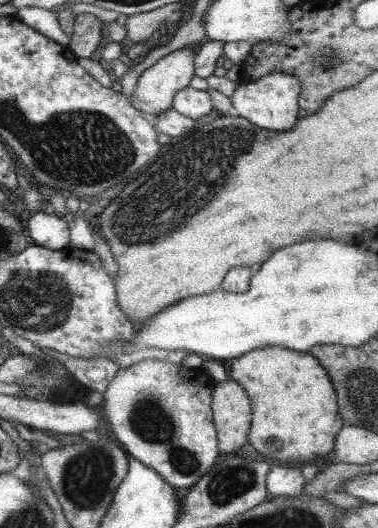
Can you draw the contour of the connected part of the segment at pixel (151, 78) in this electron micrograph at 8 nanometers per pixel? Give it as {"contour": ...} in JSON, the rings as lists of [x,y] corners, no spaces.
{"contour":[[[194,46],[184,47],[173,51],[159,59],[154,65],[144,70],[137,81],[137,88],[133,96],[128,98],[129,103],[141,111],[141,113],[150,114],[157,117],[173,107],[175,95],[181,90],[190,87],[189,82],[195,79],[194,56],[196,54]]]}

